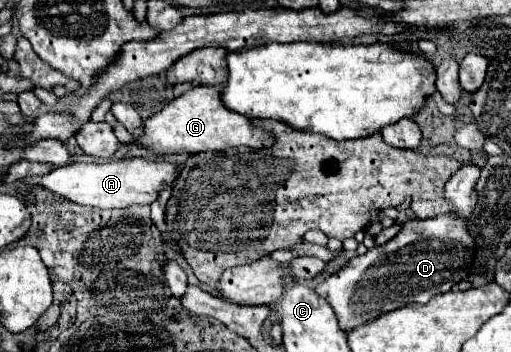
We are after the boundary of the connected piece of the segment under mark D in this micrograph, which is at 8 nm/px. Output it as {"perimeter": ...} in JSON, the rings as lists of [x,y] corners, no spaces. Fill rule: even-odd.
{"perimeter":[[[452,212],[426,220],[416,218],[406,222],[390,242],[374,246],[364,256],[356,256],[340,272],[320,282],[316,294],[328,300],[340,328],[350,332],[352,328],[406,304],[428,304],[432,296],[444,294],[462,282],[468,276],[472,262],[474,240],[464,220],[452,216]]]}

